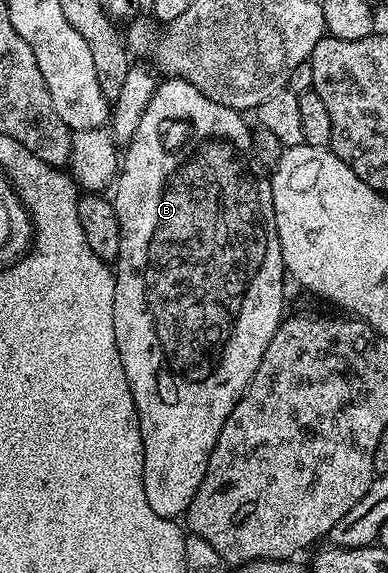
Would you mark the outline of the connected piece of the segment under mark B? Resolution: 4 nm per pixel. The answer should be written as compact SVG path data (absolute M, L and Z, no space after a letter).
M167 80L162 83L162 93L175 94L171 98L171 102L175 106L183 105L183 110L156 110L150 108L141 116L141 122L137 126L135 137L131 142L127 143L121 154L121 165L118 168L118 175L113 183L113 201L115 203L115 211L117 212L117 220L121 228L121 248L119 256L113 263L113 273L115 275L115 295L113 296L113 336L117 336L117 352L121 352L121 364L125 368L125 380L129 380L129 388L133 392L133 404L135 410L139 414L139 431L141 432L141 440L143 441L143 479L145 480L145 500L149 504L149 508L153 508L153 512L157 512L157 516L178 519L180 516L186 515L189 504L193 500L193 496L197 496L197 488L201 488L201 480L207 471L209 464L209 456L213 452L213 448L217 444L217 440L221 436L221 428L225 424L225 420L233 412L233 408L239 402L239 396L243 393L244 388L249 384L249 380L257 372L257 368L261 364L261 356L265 356L265 348L269 348L269 340L273 340L273 336L277 332L279 323L285 317L283 311L283 278L285 279L285 267L283 265L283 253L281 252L281 244L277 236L277 224L275 223L275 213L273 212L273 192L271 191L271 179L265 176L264 167L260 166L255 155L251 152L251 132L252 127L247 126L247 122L242 113L228 113L224 107L219 106L215 102L210 102L205 95L195 86L182 80Z

